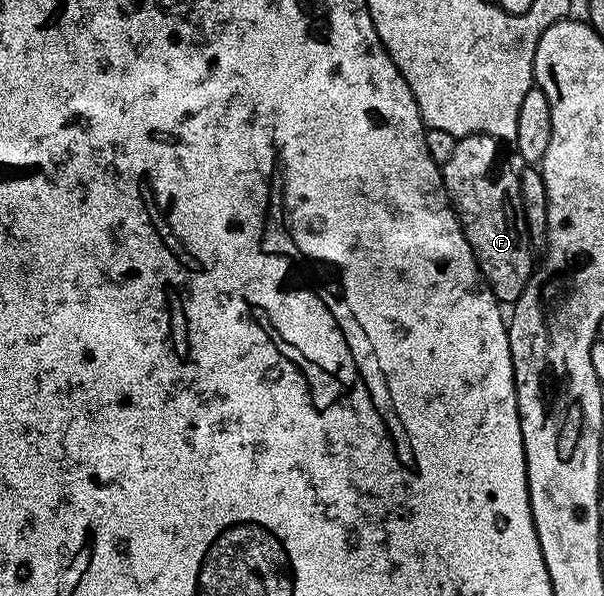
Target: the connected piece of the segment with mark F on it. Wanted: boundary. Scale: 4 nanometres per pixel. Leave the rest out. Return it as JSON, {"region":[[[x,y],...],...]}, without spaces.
{"region":[[[462,135],[451,147],[451,161],[441,167],[441,177],[445,181],[445,189],[460,218],[461,228],[465,231],[467,241],[471,245],[481,273],[486,283],[493,290],[498,303],[512,305],[523,293],[535,275],[533,240],[529,238],[529,222],[525,219],[525,202],[521,192],[521,176],[507,160],[501,156],[502,144],[490,135]]]}

